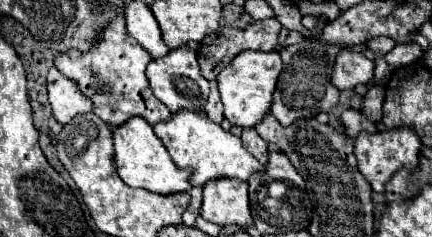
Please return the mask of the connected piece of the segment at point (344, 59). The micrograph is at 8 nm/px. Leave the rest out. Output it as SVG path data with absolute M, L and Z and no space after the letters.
M341 50L335 60L331 82L339 90L351 90L357 84L367 84L373 78L373 70L375 70L373 60L353 50Z

